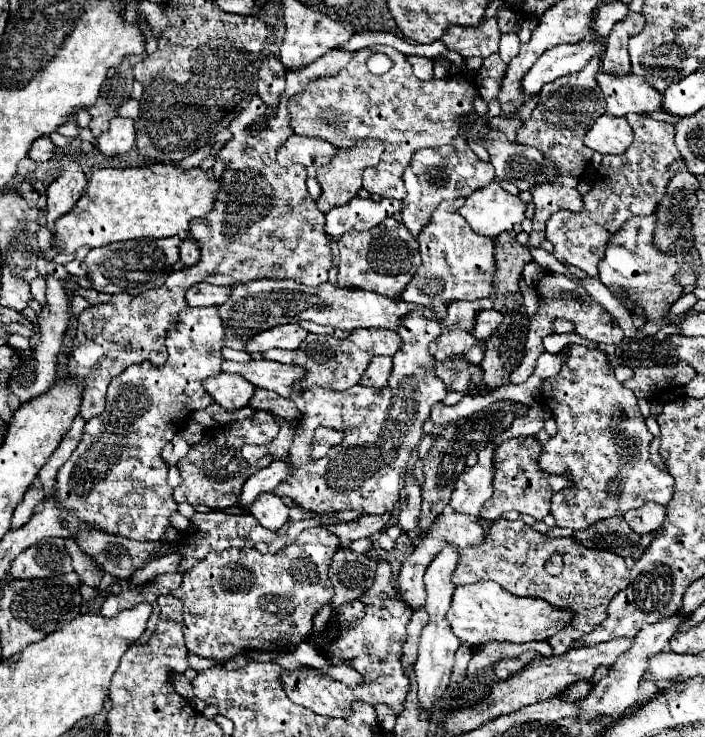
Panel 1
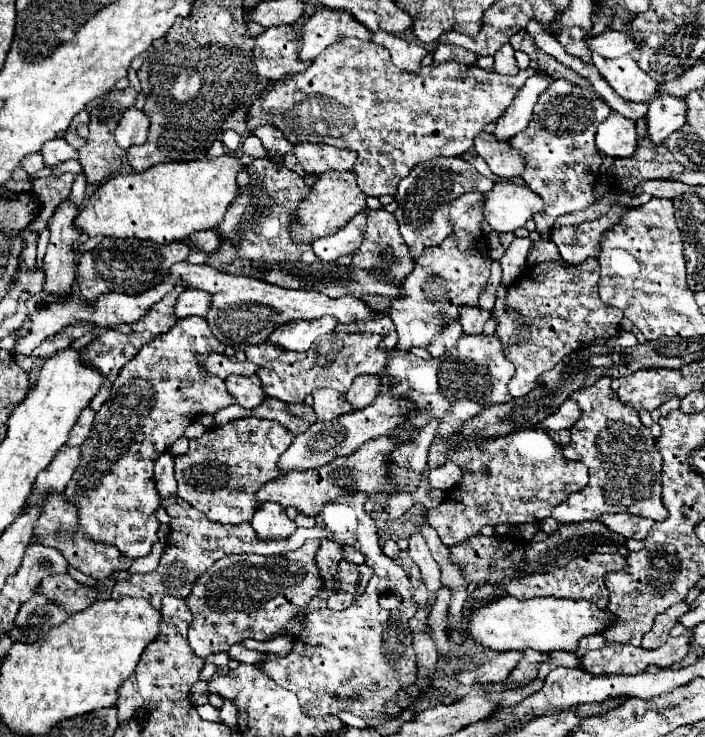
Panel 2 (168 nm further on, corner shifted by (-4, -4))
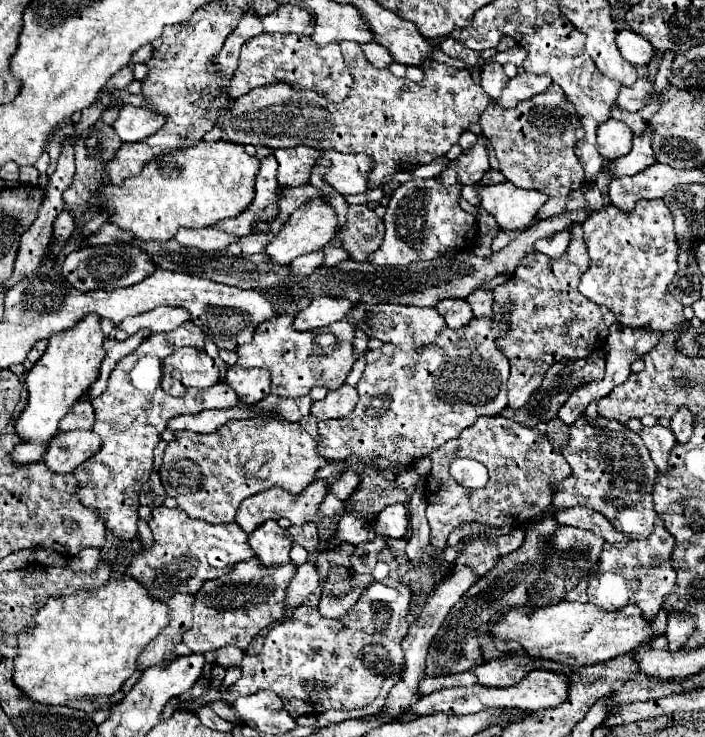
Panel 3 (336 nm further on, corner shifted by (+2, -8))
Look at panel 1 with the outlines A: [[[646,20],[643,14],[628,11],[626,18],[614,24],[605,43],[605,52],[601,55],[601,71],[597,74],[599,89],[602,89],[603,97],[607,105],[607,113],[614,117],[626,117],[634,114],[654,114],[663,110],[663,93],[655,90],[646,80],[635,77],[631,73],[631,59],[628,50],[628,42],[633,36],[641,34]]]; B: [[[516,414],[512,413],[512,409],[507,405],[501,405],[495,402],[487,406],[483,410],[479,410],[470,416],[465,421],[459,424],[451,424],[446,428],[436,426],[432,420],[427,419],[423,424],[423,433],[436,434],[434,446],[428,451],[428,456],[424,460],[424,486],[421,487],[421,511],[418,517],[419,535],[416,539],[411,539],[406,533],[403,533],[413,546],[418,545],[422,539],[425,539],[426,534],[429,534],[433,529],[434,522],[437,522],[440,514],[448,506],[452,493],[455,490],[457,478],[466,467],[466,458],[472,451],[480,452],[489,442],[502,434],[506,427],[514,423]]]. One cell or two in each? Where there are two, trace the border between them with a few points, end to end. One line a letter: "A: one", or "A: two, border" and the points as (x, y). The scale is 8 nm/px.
A: two, border (601, 71), (610, 73), (613, 76), (624, 76), (627, 73), (631, 73)
B: one

